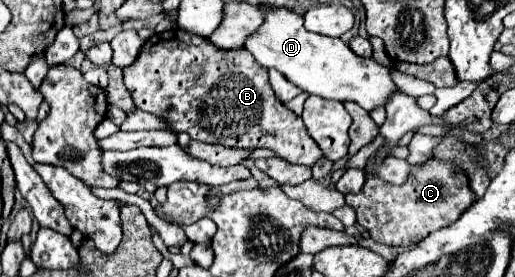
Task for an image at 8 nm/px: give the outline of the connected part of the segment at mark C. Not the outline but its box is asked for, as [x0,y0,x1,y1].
[346,161,474,247]

